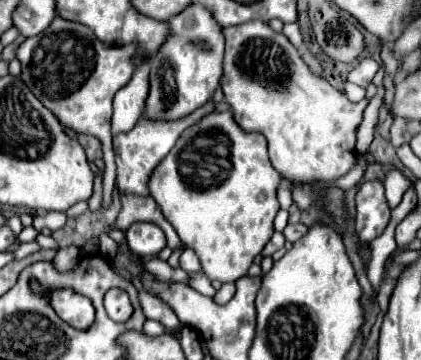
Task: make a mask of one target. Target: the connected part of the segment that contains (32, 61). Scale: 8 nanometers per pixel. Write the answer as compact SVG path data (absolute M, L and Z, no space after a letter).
M61 16L57 20L53 20L53 24L33 36L33 38L25 38L21 42L21 46L17 48L17 58L21 62L21 78L23 82L29 86L29 90L33 92L33 96L45 106L49 108L57 120L61 124L65 124L67 128L71 128L73 132L89 134L97 136L103 142L103 159L105 169L103 172L103 206L107 206L111 202L111 194L115 190L115 180L117 174L117 166L115 164L115 151L113 148L111 130L111 118L113 113L113 96L119 88L123 88L135 68L133 68L133 54L135 54L135 46L107 46L103 44L87 26L71 22L71 20L63 20Z

